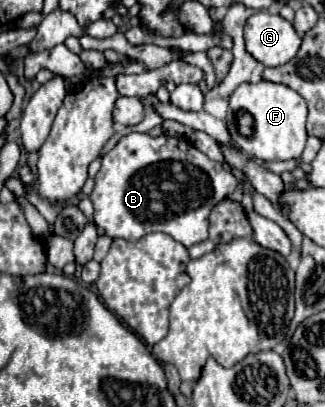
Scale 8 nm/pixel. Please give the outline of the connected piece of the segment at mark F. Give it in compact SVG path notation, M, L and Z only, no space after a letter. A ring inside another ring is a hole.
M260 80L258 84L240 84L236 92L230 96L230 110L228 110L228 130L234 140L234 144L240 146L242 152L248 156L254 156L264 162L272 160L296 160L302 156L302 150L306 146L306 102L304 98L284 86L284 84L274 84L274 82L264 82ZM238 112L248 112L254 118L252 124L252 136L244 136L238 130Z

